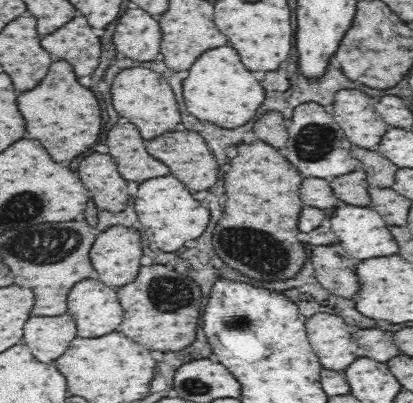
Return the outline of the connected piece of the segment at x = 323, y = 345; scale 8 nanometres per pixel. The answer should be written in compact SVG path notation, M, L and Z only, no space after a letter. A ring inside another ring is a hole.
M319 311L305 321L308 341L319 356L323 368L343 370L357 358L357 344L343 318Z

